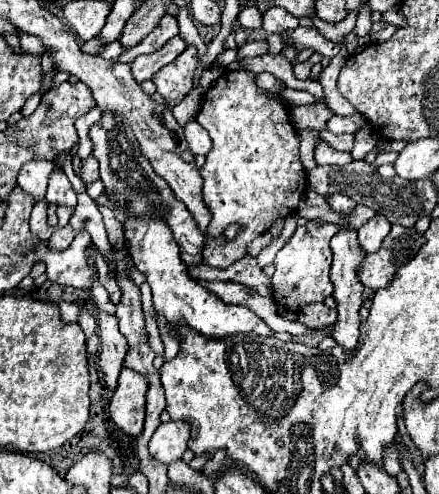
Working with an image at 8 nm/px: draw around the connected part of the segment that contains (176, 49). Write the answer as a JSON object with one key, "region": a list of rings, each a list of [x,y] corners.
{"region":[[[177,35],[171,41],[167,41],[163,45],[163,49],[151,53],[151,55],[139,55],[133,63],[131,63],[131,73],[135,77],[137,83],[143,83],[147,79],[151,79],[161,67],[165,67],[167,63],[171,63],[179,53],[183,53],[187,47],[187,43]]]}

